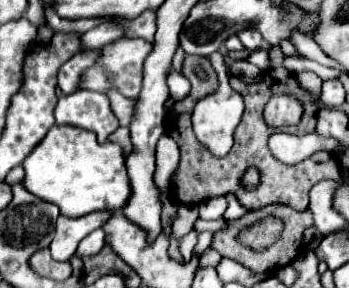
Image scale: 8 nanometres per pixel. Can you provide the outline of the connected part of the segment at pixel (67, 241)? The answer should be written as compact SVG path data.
M96 211L80 219L60 215L58 223L55 224L54 238L49 246L52 258L56 261L70 261L70 257L78 249L78 243L94 229L100 229L110 215L112 215L110 211L108 213Z

